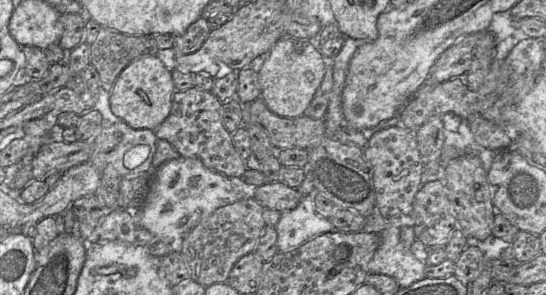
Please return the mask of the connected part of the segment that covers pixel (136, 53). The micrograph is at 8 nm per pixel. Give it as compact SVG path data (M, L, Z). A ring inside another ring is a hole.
M101 27L89 48L90 64L97 70L100 81L100 91L93 109L102 115L102 128L104 128L120 120L112 113L109 101L110 90L116 79L133 60L145 55L156 55L158 47L150 35L127 35L110 28Z

